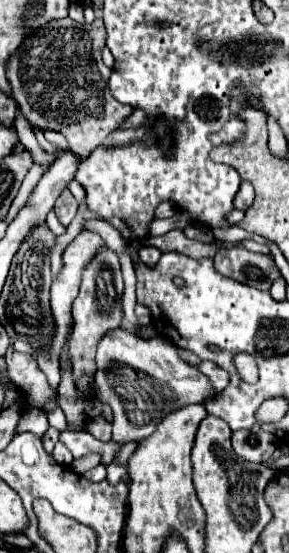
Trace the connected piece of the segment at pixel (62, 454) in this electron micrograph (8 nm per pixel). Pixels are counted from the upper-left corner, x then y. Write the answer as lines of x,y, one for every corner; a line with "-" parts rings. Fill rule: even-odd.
58,442
55,447
54,447
54,459
59,463
59,464
70,464
74,458
72,458
72,454
70,454
70,450
62,444
62,442

